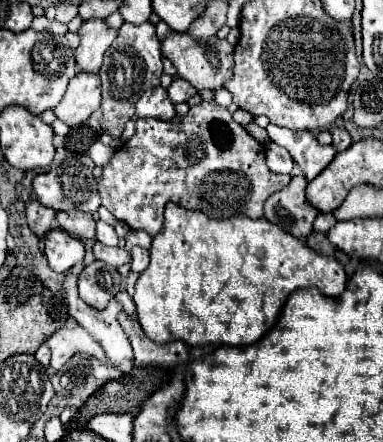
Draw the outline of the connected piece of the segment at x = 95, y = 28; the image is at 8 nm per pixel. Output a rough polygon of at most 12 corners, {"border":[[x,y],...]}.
{"border":[[104,19],[80,27],[76,69],[98,73],[116,39]]}

